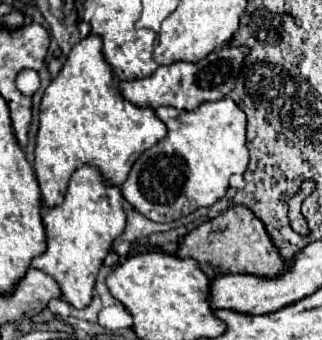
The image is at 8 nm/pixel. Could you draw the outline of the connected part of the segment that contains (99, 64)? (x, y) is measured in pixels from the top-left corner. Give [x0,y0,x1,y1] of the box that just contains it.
[34,35,166,207]

